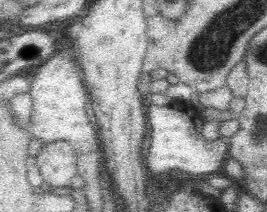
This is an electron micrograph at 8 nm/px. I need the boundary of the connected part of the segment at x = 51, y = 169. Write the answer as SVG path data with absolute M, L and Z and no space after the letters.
M54 140L52 142L43 143L35 157L42 178L44 178L50 186L54 186L54 188L69 186L71 178L77 173L75 154L76 151L74 147L64 140Z

